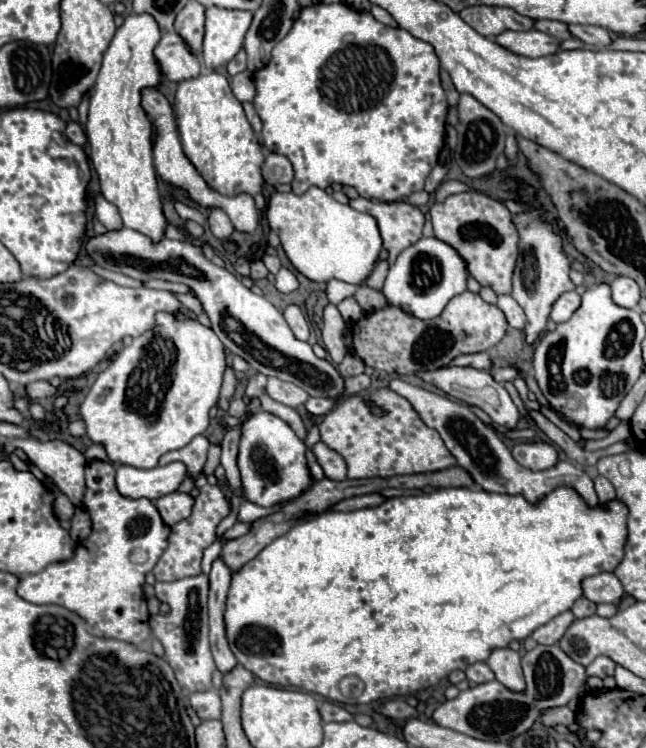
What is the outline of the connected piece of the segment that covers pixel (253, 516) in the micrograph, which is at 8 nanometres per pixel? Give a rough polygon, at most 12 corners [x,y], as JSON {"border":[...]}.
{"border":[[243,500],[239,506],[241,522],[255,522],[275,514],[281,504],[263,508]]}

